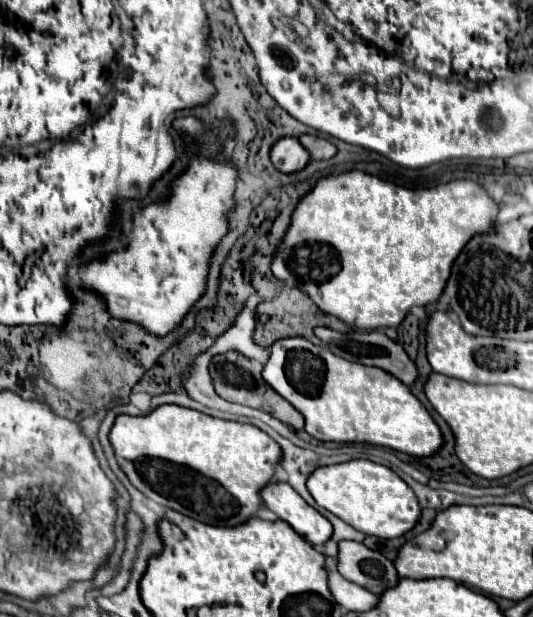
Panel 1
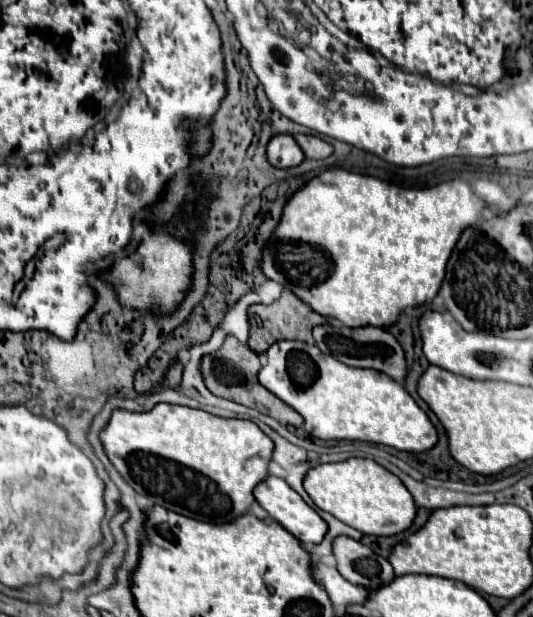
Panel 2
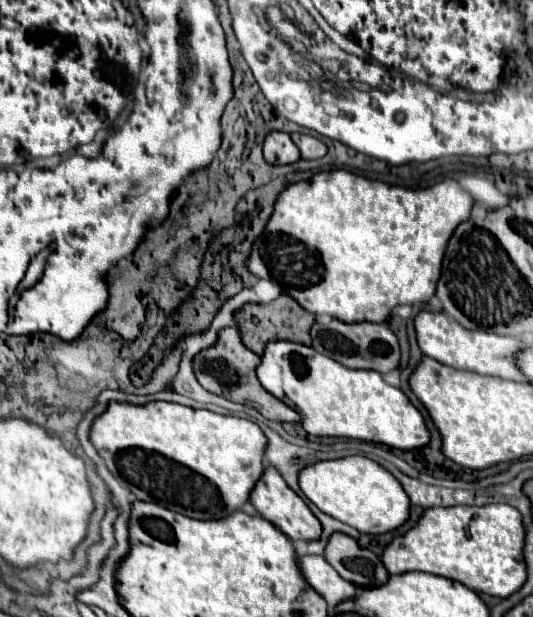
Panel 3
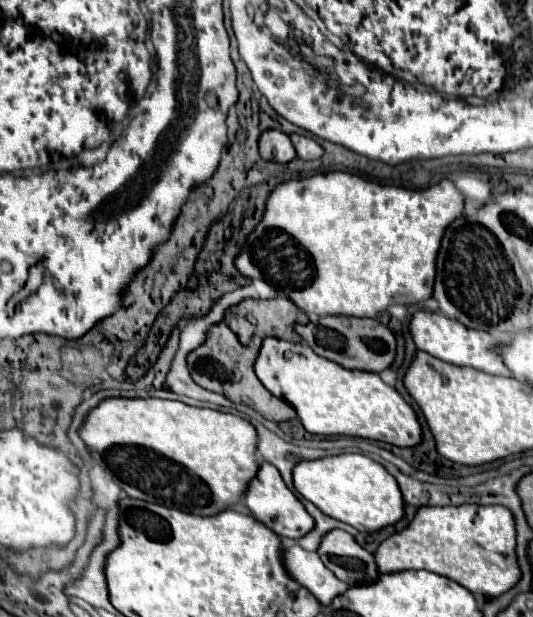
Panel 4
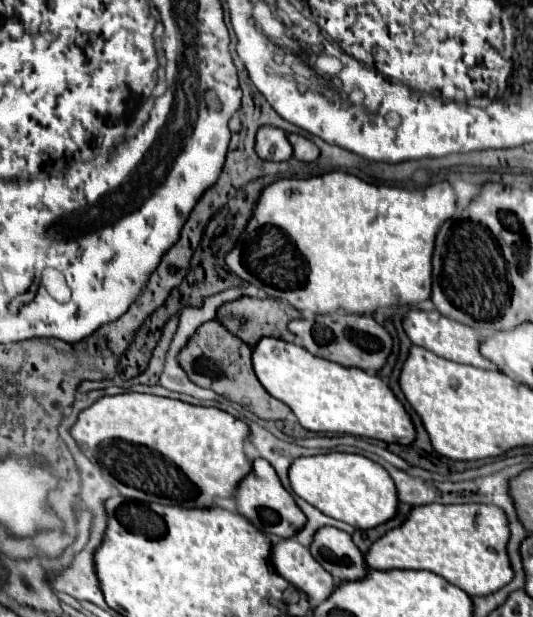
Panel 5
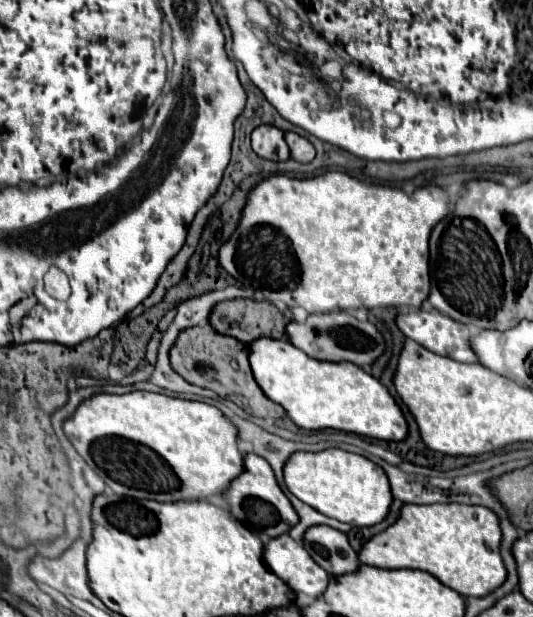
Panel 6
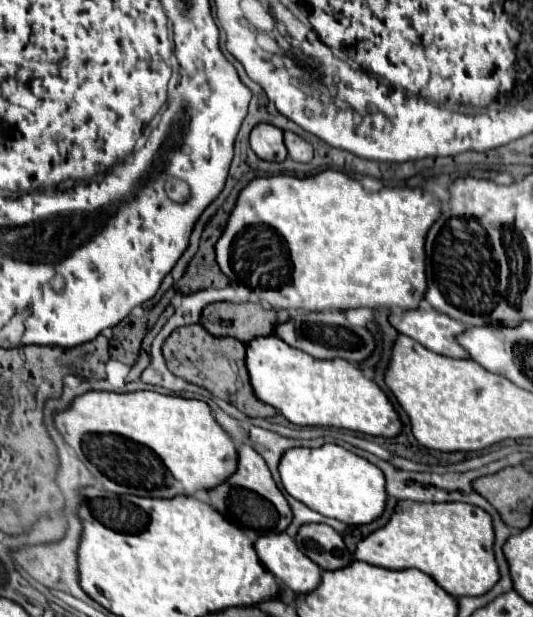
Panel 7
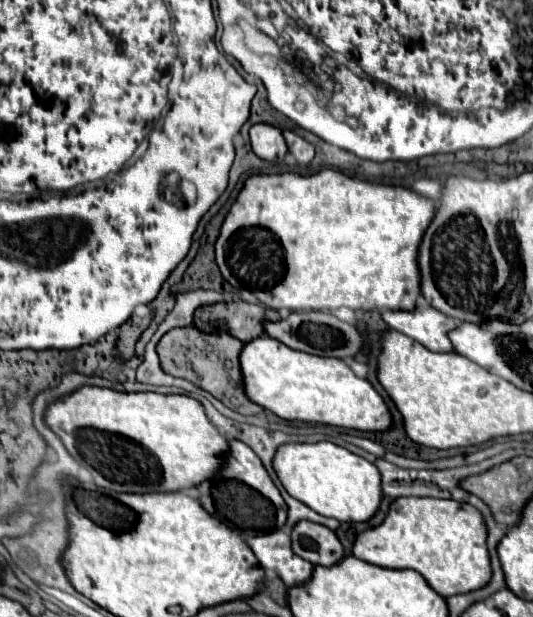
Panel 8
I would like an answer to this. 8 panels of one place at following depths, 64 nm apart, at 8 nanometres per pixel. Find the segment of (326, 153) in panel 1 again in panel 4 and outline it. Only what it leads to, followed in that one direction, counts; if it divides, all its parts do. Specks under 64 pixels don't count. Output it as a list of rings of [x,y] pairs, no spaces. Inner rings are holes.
[[[290,134],[290,140],[296,148],[296,156],[302,158],[302,160],[316,160],[324,152],[322,146],[312,138],[306,138],[306,136],[300,136],[300,134]]]

